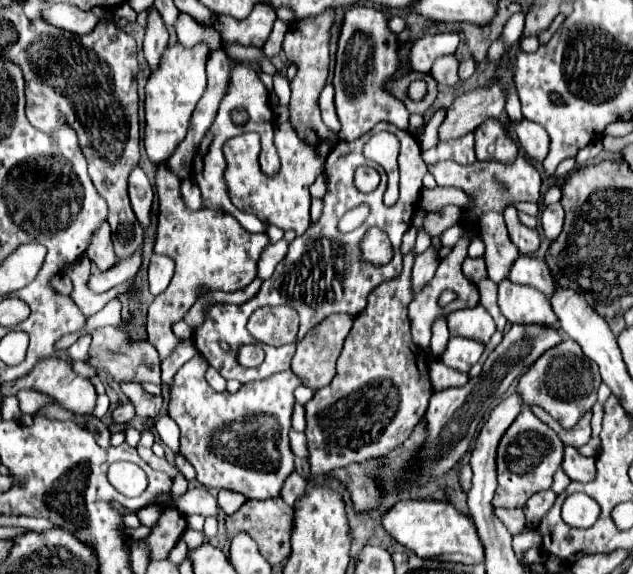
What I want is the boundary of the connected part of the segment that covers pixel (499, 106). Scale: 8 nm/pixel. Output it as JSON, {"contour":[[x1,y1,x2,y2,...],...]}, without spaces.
{"contour":[[492,76,492,86,482,86,472,92,466,92,458,96,452,106,448,108,448,114,444,122,438,128,438,140,454,140,468,132,474,132,482,122,488,118,498,120,502,126,508,126,508,114,506,114,506,90,500,84,498,76]]}

